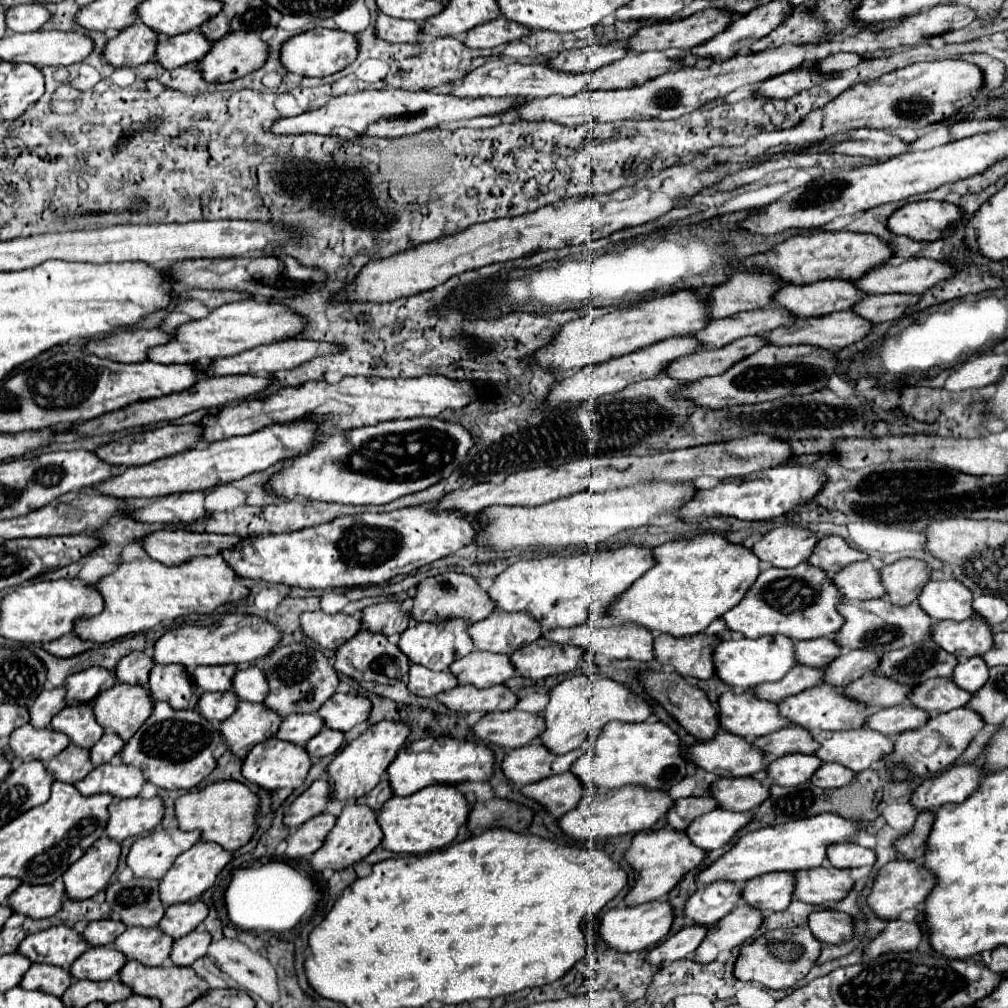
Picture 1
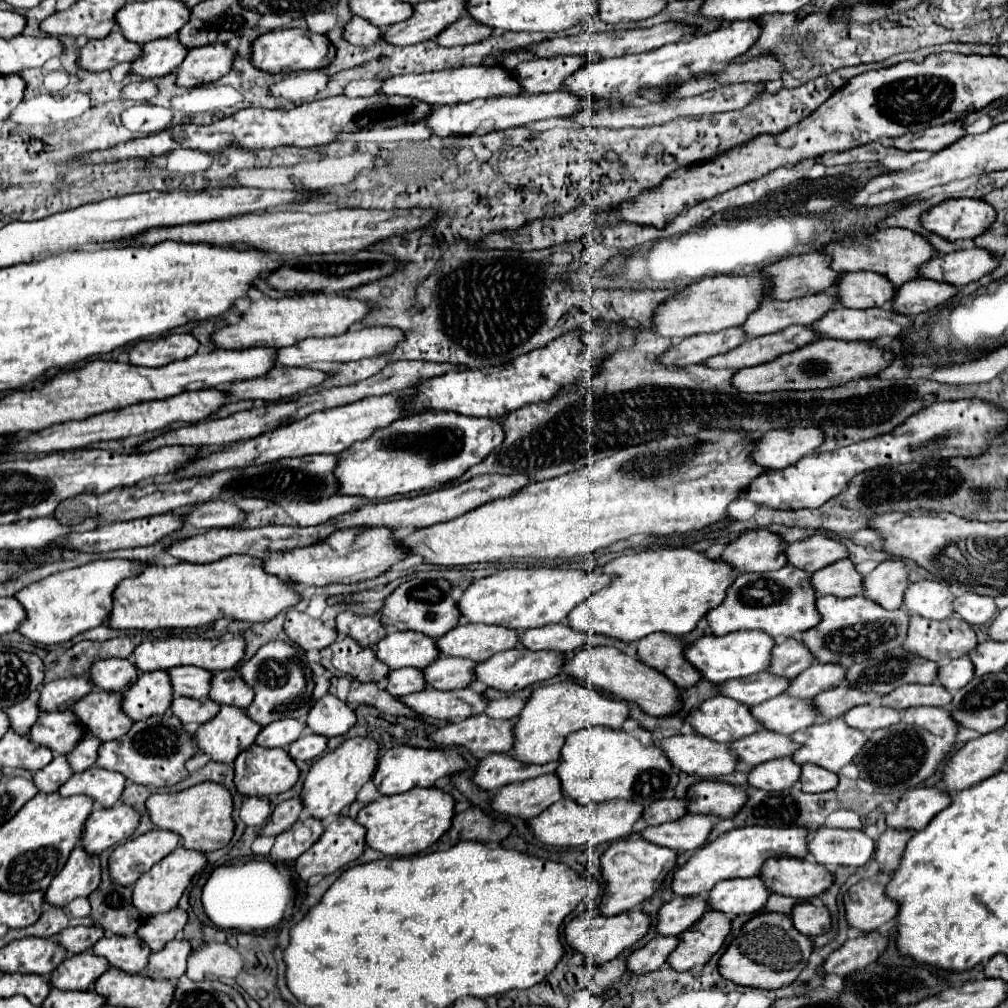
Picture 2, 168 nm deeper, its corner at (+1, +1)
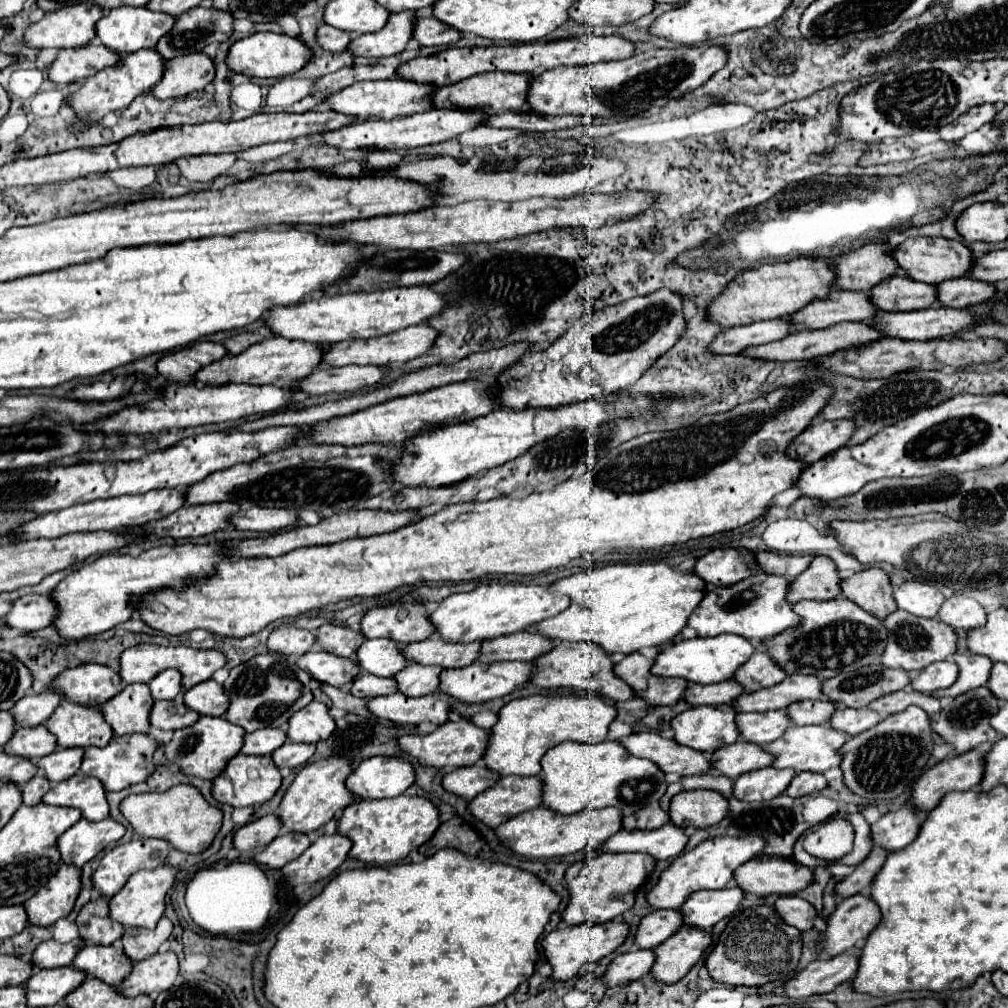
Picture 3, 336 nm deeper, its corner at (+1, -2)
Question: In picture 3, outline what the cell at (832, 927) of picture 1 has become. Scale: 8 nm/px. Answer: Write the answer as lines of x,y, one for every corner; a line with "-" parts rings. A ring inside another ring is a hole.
780,896
774,902
774,910
780,914
780,918
784,918
784,922
796,926
800,932
806,932
814,926
816,910
800,896

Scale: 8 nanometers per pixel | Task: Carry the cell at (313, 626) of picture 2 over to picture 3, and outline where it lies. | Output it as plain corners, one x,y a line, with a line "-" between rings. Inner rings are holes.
290,624
272,630
272,634
266,640
270,652
274,652
274,654
286,654
286,656
292,656
292,654
294,656
302,656
302,654
308,652
308,648
314,642
316,642
316,638
314,638
312,632
294,628

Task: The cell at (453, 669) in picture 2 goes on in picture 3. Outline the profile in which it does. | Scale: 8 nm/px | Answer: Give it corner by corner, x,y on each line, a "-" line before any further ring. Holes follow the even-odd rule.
408,664
400,674
394,674
392,678
398,684
398,692
408,696
426,696
438,690
440,686
440,666
420,666
420,664

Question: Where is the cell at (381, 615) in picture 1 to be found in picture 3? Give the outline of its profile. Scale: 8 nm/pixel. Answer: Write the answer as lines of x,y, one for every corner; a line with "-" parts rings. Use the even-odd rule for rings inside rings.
324,624
316,630
316,642
320,640
320,646
324,652
330,652
334,656
352,658
360,644
364,642
364,636
356,630
350,630
340,624

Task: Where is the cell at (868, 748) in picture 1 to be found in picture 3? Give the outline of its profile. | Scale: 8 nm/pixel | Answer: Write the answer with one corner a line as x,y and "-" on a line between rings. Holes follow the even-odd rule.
820,724
820,726
790,726
782,738
778,738
772,744
762,746
762,750
770,752
774,756
772,766
774,768
792,768
796,772
810,770
810,772
824,772
828,768
834,768
840,764
840,754
838,750
846,742
848,736
842,732
834,730
830,724

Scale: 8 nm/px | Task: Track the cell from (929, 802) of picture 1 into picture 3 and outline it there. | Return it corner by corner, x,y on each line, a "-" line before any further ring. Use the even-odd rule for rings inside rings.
906,804
904,808
888,812
878,822
874,822
870,826
870,838
874,846
884,848
886,852
896,852
916,838
920,824
920,814
910,804

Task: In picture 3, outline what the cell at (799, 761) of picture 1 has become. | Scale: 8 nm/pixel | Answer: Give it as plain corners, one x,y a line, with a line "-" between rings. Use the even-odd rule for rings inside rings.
772,766
742,774
734,782
734,796
742,802
772,800
788,788
794,774
794,770
776,770

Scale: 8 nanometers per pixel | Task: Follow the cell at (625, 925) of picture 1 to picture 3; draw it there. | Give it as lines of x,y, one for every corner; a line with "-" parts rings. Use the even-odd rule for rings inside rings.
612,920
612,922
606,922
606,924
578,924
578,926
558,928
558,930
550,932
542,940
544,956
546,956
548,964
552,966
550,978
564,982
564,980
578,976
582,972
582,968
586,968
588,964
594,964
600,958
612,954
624,942
626,936
628,936
628,926
620,920

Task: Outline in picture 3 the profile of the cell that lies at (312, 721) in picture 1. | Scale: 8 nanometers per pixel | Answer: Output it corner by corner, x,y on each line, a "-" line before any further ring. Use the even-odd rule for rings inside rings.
262,728
244,736
242,754
272,754
286,742
286,734
280,728

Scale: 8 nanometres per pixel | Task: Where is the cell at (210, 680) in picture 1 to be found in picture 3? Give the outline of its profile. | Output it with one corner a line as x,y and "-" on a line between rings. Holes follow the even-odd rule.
164,670
152,678
148,684
154,700
174,700
178,694
182,694
182,676
178,670

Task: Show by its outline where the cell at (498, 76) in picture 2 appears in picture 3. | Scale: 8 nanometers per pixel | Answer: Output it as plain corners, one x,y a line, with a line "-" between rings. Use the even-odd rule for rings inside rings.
390,78
390,80
374,80
374,82
356,82
350,84
330,96
324,98
324,104
328,104
330,110
354,116
358,122
370,120
370,118
382,118
382,120
392,120
398,116
410,116
416,112
426,112
432,108
430,96
434,88
416,84
416,82
406,82
400,78

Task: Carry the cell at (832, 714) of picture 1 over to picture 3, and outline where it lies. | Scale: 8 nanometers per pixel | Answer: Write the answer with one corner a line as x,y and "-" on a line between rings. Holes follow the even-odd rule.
786,710
742,712
736,716
736,726
740,730
740,736
758,746
770,744
776,738
780,738
790,724
792,722
790,722

